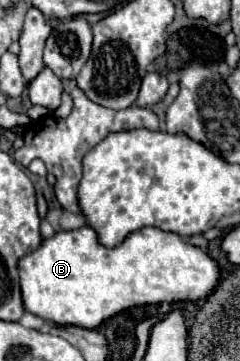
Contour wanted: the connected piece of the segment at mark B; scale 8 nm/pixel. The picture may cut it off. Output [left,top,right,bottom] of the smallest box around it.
[19,227,221,329]

